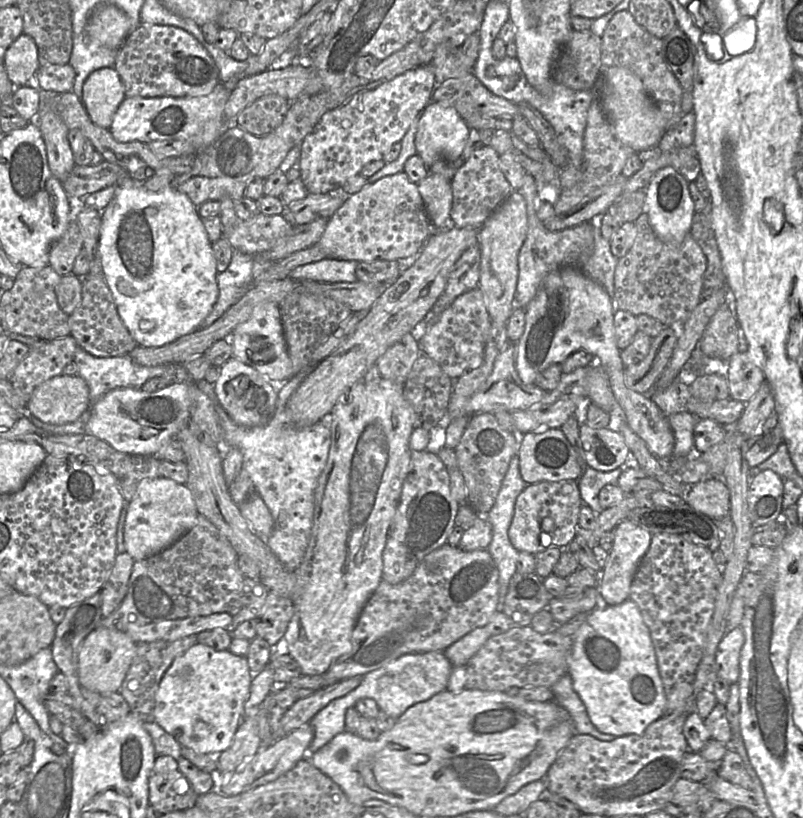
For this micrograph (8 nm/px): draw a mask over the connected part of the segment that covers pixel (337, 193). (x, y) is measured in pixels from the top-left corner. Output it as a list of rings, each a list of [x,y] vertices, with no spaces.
[[[337,188],[327,194],[309,194],[295,203],[286,205],[283,215],[292,225],[306,224],[317,218],[329,219],[348,198],[341,192],[341,188]]]

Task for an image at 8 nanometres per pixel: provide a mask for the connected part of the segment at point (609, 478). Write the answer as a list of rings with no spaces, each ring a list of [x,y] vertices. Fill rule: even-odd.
[[[590,466],[585,467],[581,477],[577,480],[582,502],[599,514],[604,511],[605,509],[599,502],[599,492],[608,484],[617,485],[624,467],[621,466],[608,472],[598,471]]]

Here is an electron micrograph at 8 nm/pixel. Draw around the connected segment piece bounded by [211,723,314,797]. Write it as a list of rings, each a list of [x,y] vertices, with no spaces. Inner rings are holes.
[[[307,723],[283,737],[277,738],[270,746],[262,746],[261,744],[259,751],[231,775],[220,776],[217,770],[212,772],[211,775],[214,781],[213,791],[227,797],[236,796],[276,780],[292,769],[301,759],[308,758],[308,748],[313,737],[313,730],[310,724]]]

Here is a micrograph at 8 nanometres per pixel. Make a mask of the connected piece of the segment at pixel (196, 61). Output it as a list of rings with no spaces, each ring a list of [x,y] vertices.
[[[164,25],[139,26],[132,30],[112,68],[121,78],[126,97],[205,96],[220,83],[214,59],[199,41],[184,30]]]

